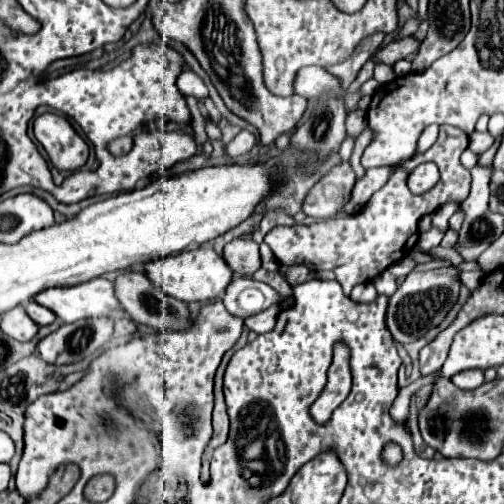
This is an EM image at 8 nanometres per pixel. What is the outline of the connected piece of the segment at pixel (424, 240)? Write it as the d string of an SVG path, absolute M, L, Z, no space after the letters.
M431 228L429 232L425 232L425 234L421 234L421 236L419 236L419 242L417 242L417 246L419 246L421 250L431 250L431 248L439 246L441 238L443 238L443 232L439 232L439 230Z

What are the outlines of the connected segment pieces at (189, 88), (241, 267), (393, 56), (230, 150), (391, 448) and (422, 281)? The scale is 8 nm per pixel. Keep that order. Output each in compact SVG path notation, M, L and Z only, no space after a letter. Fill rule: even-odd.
M183 70L177 78L177 86L185 96L195 96L195 98L207 96L207 86L203 84L203 80L193 70Z
M233 240L225 246L223 258L237 276L251 276L261 268L259 244L253 240Z
M407 36L407 38L399 38L399 40L393 40L391 44L387 44L383 50L377 52L375 56L375 62L383 62L383 64L395 64L397 60L403 60L407 58L409 54L417 52L419 50L419 40L415 36Z
M241 130L241 132L227 144L227 154L229 154L231 158L239 158L239 156L251 152L253 146L255 146L255 136L253 136L251 132L247 132L247 130Z
M391 442L389 446L385 446L383 454L385 462L389 462L389 466L397 466L397 462L401 462L401 446L397 446L397 442Z
M457 266L435 268L429 272L411 272L397 292L389 298L387 308L387 328L393 334L393 340L407 344L425 336L433 326L439 326L447 312L455 306L461 290L461 270Z

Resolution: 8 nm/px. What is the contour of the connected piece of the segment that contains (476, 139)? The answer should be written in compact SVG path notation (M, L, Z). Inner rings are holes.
M473 132L473 134L469 136L469 148L471 148L477 156L481 156L485 150L489 150L489 148L493 146L493 142L495 142L495 138L493 138L489 132Z

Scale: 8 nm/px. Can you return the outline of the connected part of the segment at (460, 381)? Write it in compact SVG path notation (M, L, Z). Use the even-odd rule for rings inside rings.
M463 370L463 372L455 374L451 380L457 384L457 388L473 390L483 384L483 370Z

